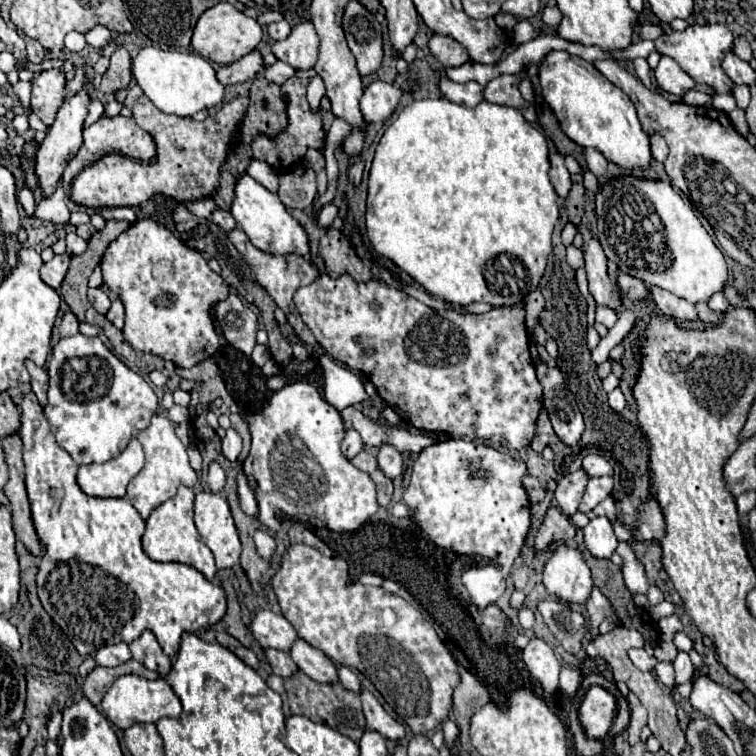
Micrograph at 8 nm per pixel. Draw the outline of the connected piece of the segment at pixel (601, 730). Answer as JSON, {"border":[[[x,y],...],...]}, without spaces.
{"border":[[[599,686],[589,688],[579,707],[579,719],[587,737],[603,739],[609,733],[616,711],[616,699],[611,693]]]}

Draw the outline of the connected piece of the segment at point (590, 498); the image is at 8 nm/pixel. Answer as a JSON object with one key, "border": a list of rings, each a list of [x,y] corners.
{"border":[[[595,477],[595,479],[589,479],[585,495],[583,495],[583,501],[579,505],[579,511],[581,513],[593,511],[593,507],[599,505],[611,491],[613,491],[613,477]]]}

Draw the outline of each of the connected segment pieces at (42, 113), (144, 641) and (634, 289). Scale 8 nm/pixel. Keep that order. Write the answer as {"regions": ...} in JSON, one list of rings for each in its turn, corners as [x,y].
{"regions":[[[[47,69],[33,81],[31,111],[49,127],[53,125],[65,95],[65,75],[59,69]]],[[[145,631],[141,637],[137,637],[129,645],[129,649],[133,653],[133,659],[141,661],[141,665],[145,665],[149,671],[159,673],[161,677],[165,677],[171,671],[171,661],[163,653],[161,645],[157,643],[157,639],[151,631]]],[[[621,275],[621,277],[619,277],[619,287],[621,287],[621,291],[627,293],[633,301],[635,301],[635,299],[645,299],[645,297],[647,297],[645,285],[643,285],[639,279],[635,279],[635,277]]]]}

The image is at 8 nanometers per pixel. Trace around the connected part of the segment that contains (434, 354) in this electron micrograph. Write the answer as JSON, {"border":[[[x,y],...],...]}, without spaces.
{"border":[[[319,275],[311,285],[301,287],[295,293],[295,307],[301,313],[303,323],[313,331],[317,337],[319,345],[325,349],[327,355],[333,359],[341,361],[353,371],[361,371],[377,389],[379,397],[409,425],[423,429],[423,431],[433,431],[433,433],[449,433],[453,437],[479,437],[479,439],[489,439],[495,445],[503,445],[505,449],[523,449],[531,443],[535,435],[535,421],[541,411],[541,383],[537,381],[535,375],[535,363],[529,353],[529,337],[527,337],[527,327],[525,327],[525,311],[517,307],[499,307],[483,315],[473,315],[473,313],[455,313],[455,311],[435,311],[419,301],[413,301],[405,291],[387,285],[383,279],[371,279],[367,283],[359,283],[349,275],[341,275],[337,279],[331,279],[329,275]]]}

